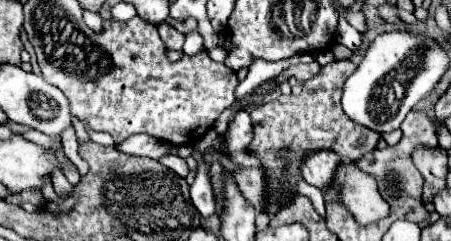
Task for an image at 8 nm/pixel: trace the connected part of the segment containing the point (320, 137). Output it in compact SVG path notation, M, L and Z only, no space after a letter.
M333 61L303 85L301 95L281 95L275 101L257 105L251 109L255 137L247 147L247 153L261 161L261 169L267 177L267 193L273 201L285 201L295 197L297 183L301 179L301 161L315 151L337 151L345 159L359 159L373 151L379 143L379 135L367 127L355 125L341 109L341 93L347 77L357 69L351 61Z

